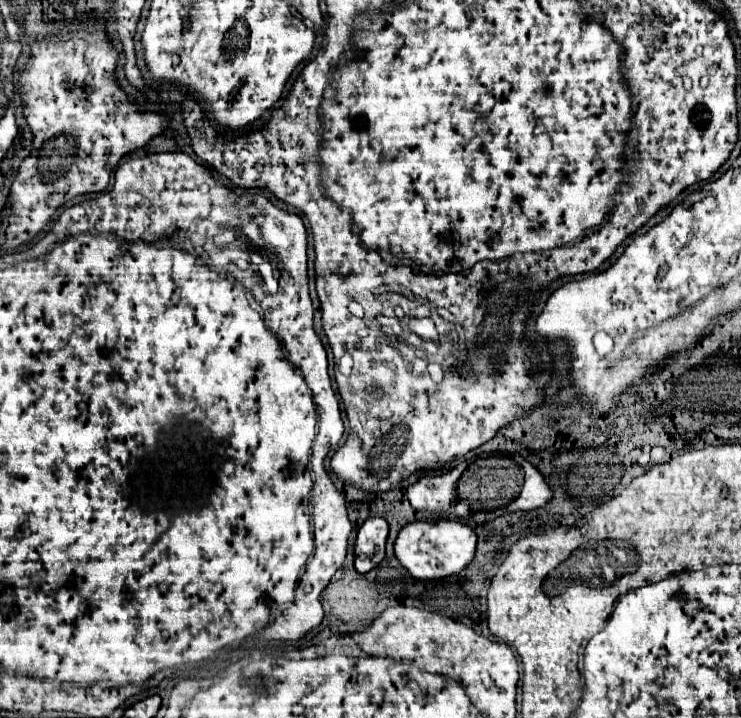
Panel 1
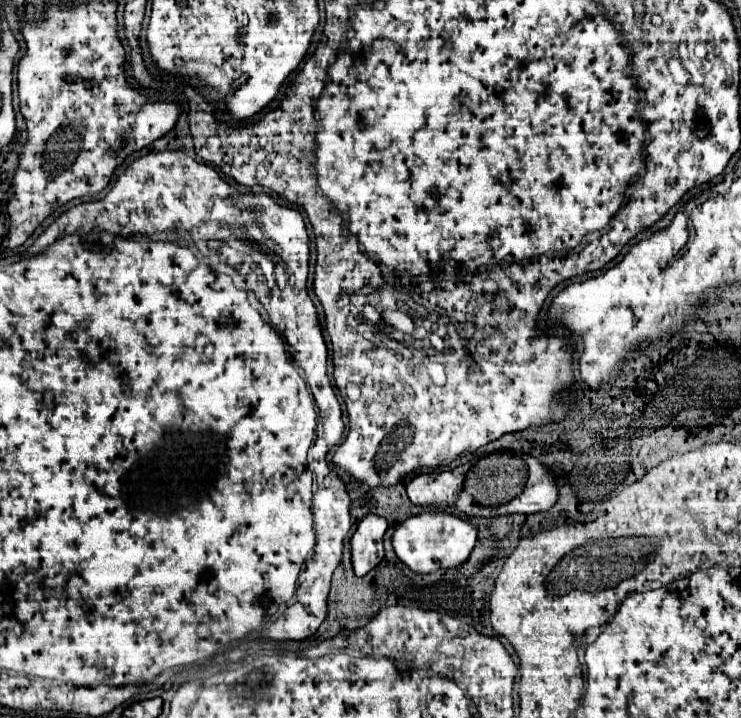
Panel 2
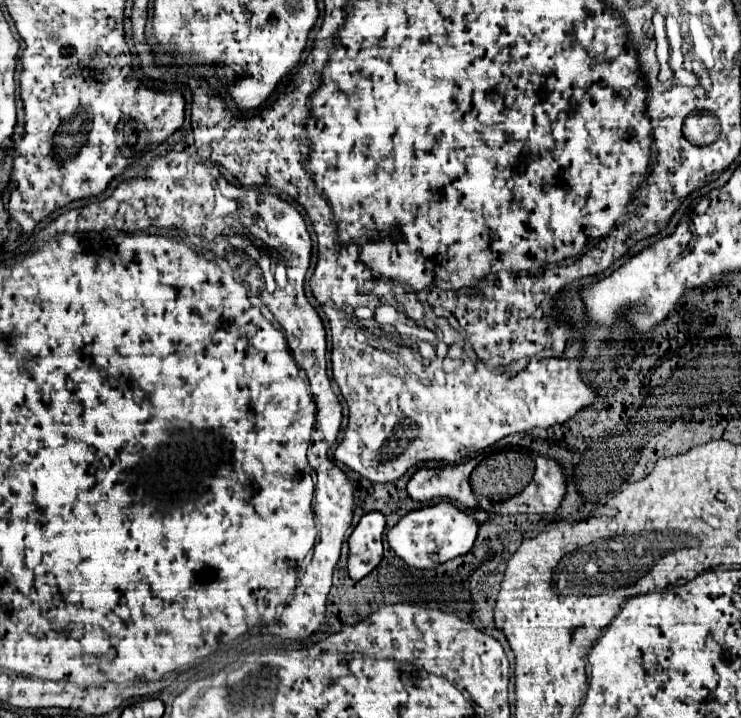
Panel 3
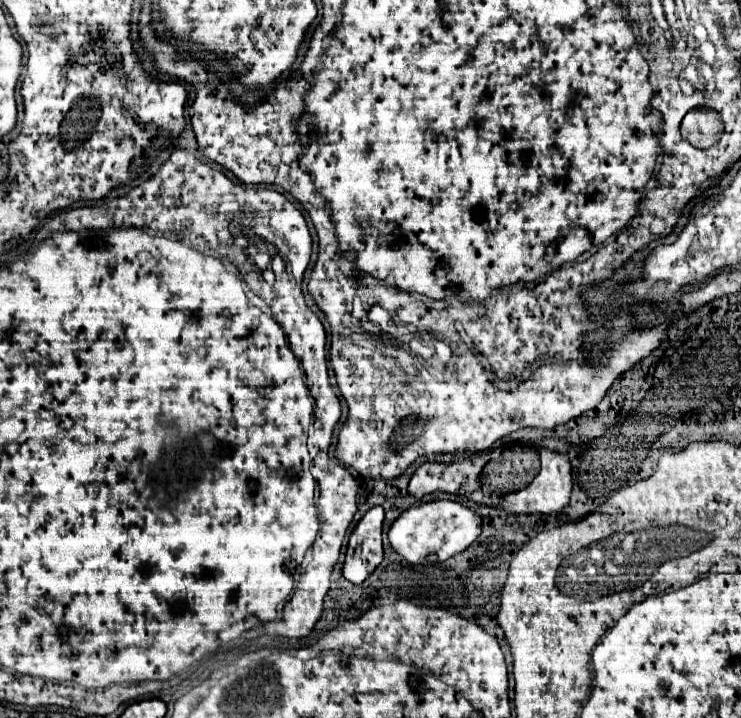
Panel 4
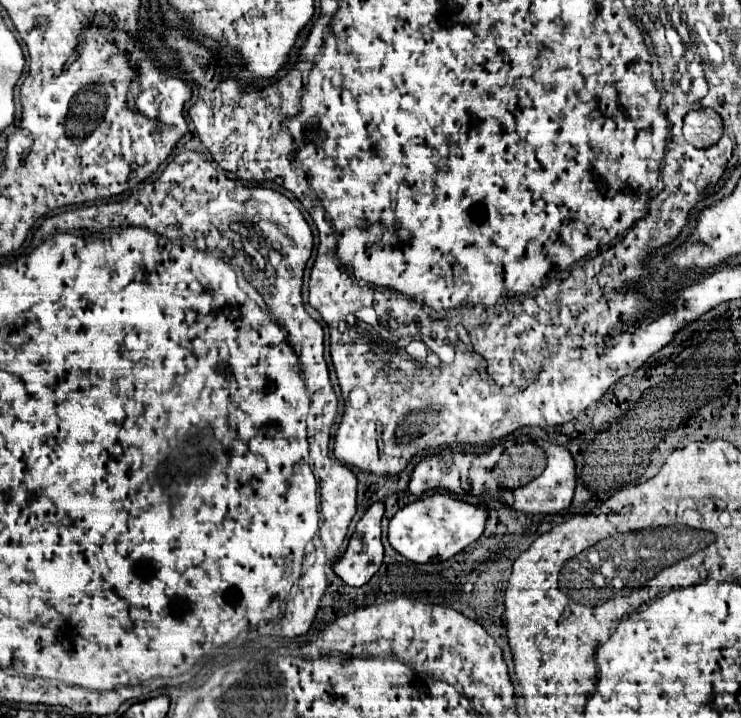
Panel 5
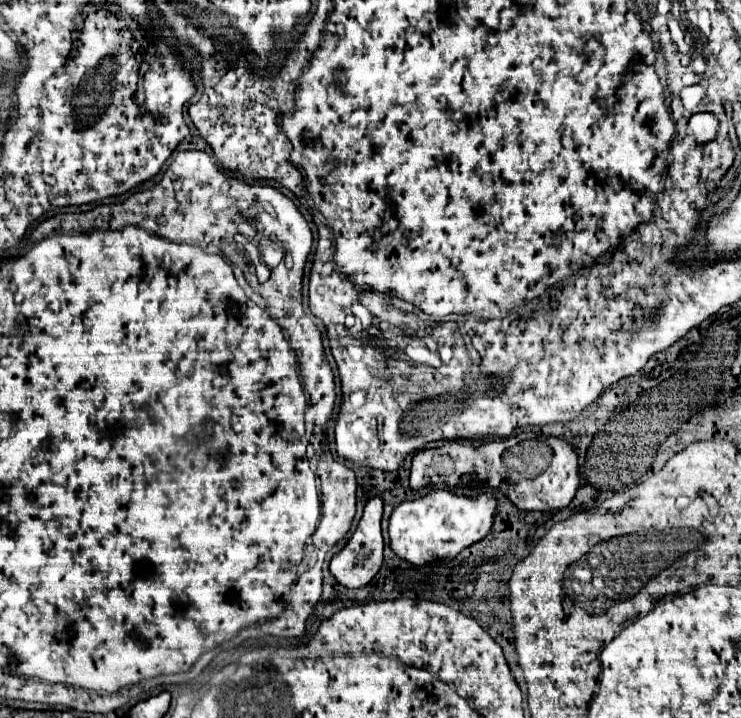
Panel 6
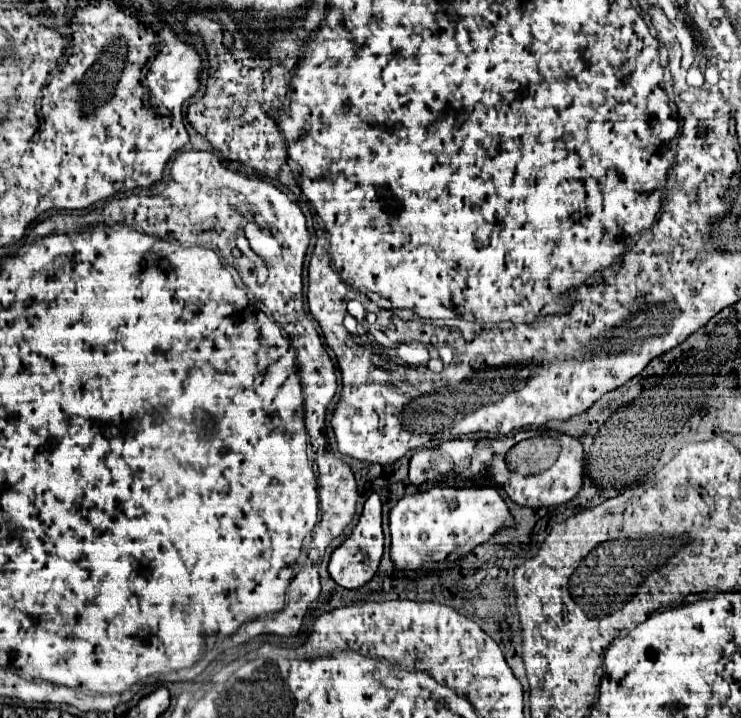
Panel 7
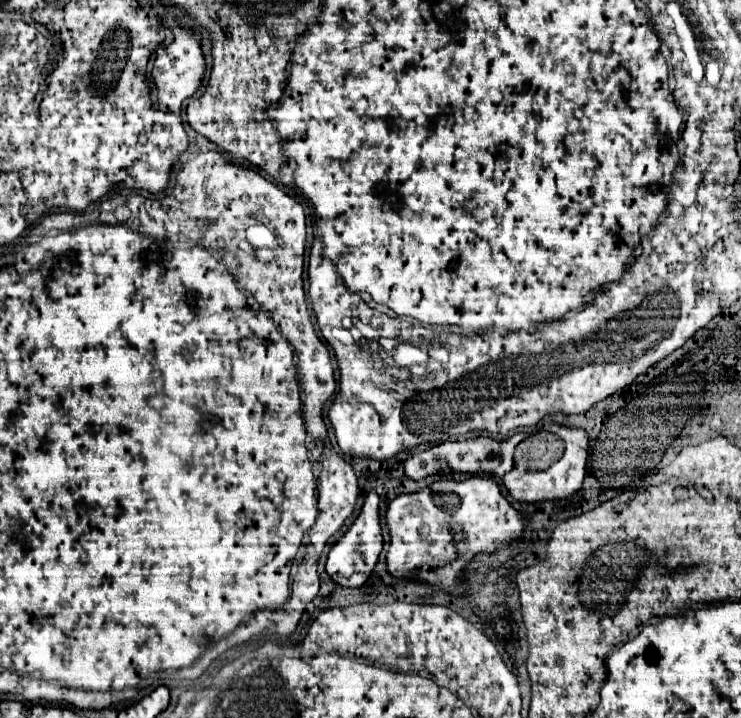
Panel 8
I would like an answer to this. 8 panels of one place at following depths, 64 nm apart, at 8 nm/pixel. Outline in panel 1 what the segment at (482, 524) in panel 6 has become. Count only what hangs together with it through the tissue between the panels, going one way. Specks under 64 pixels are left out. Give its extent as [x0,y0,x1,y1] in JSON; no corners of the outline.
[394,520,476,580]

